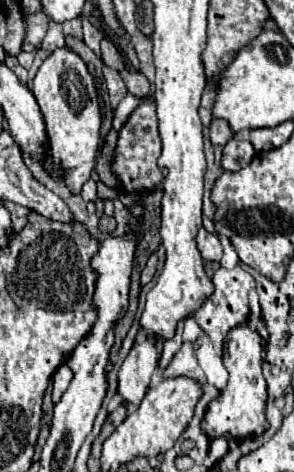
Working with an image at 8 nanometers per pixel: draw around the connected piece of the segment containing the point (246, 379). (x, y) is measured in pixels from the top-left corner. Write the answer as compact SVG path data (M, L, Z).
M236 326L228 334L228 344L224 350L224 366L230 374L226 388L220 392L216 400L212 400L206 408L204 420L200 424L202 432L208 438L228 438L228 440L240 440L240 438L256 438L262 436L268 428L268 420L264 416L266 410L266 380L262 376L262 358L264 348L260 342L260 336L250 326Z

